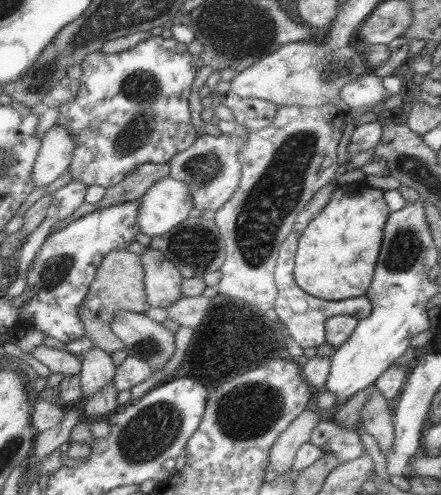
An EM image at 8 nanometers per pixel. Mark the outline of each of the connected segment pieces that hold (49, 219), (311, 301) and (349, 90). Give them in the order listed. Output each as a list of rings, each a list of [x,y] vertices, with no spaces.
[[[71,181],[53,193],[53,199],[45,211],[43,224],[37,228],[41,236],[47,237],[53,224],[69,217],[84,202],[86,188],[81,182]]]
[[[289,234],[281,244],[276,265],[274,268],[274,283],[278,290],[278,295],[274,301],[273,311],[277,315],[287,332],[298,346],[301,348],[313,348],[324,343],[324,326],[327,318],[334,315],[348,315],[359,321],[369,317],[371,313],[371,303],[366,295],[351,297],[344,300],[327,301],[321,298],[315,298],[306,292],[303,292],[294,281],[292,268],[294,267],[294,255],[297,247],[297,238],[300,234]]]
[[[367,72],[340,88],[339,98],[349,108],[371,110],[381,105],[390,94],[385,90],[381,77],[373,72]]]

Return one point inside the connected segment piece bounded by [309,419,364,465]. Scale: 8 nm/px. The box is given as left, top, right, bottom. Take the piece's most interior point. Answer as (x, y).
(328, 435)

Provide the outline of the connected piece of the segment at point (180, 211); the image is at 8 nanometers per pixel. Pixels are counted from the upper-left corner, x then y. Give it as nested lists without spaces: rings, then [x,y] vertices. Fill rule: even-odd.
[[[165,176],[139,198],[137,228],[148,237],[160,236],[193,214],[187,184]]]

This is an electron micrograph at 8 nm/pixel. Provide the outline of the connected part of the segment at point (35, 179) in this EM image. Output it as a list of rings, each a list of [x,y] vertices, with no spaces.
[[[53,125],[41,137],[40,147],[31,168],[33,188],[51,184],[64,175],[74,149],[70,132],[61,125]]]

